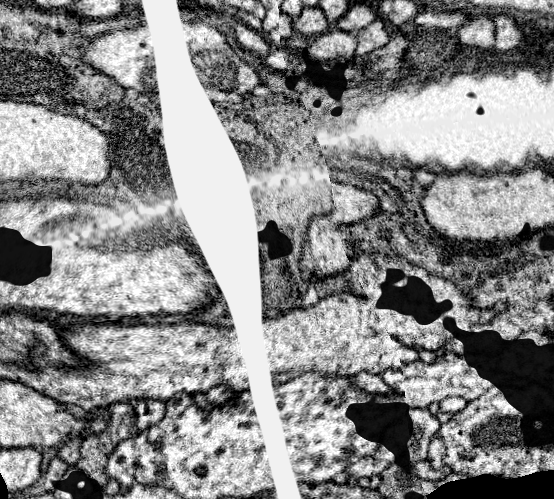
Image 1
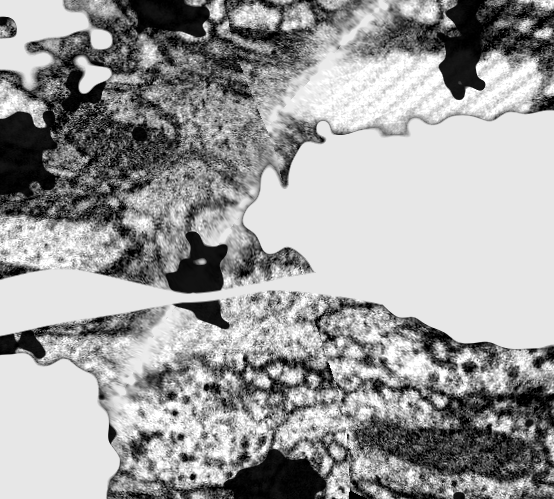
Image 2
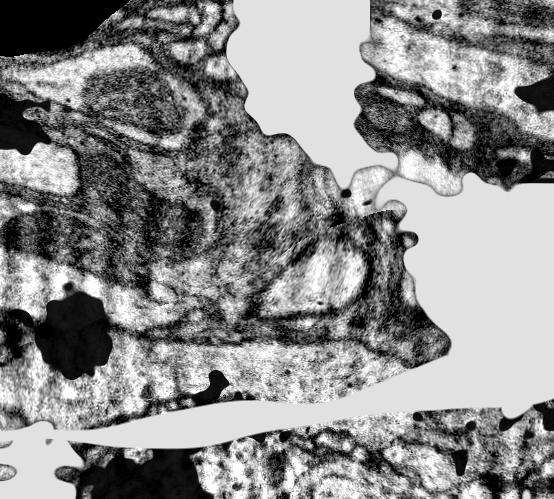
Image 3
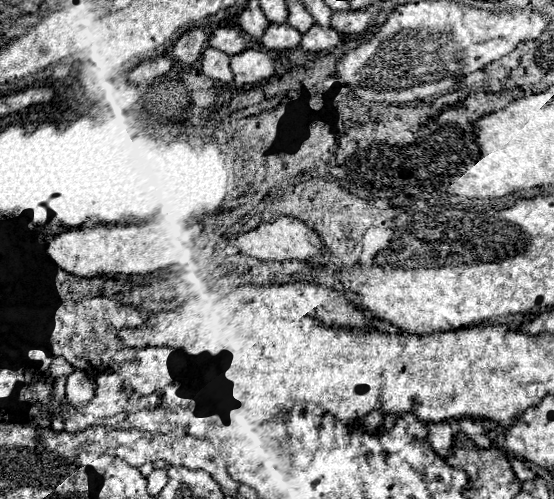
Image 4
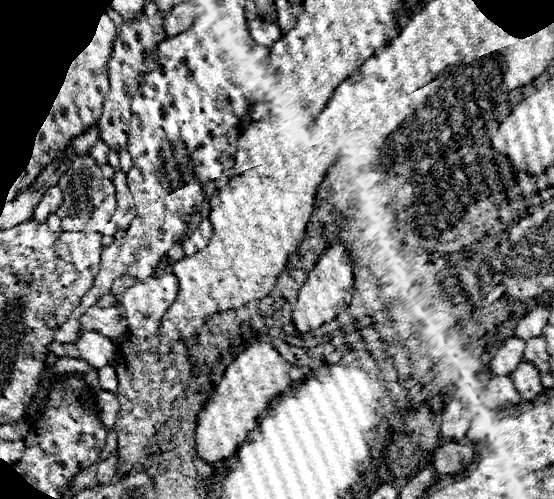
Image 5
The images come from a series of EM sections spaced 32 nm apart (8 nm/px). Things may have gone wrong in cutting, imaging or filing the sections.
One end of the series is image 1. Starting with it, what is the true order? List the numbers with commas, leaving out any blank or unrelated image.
1, 2, 3, 4, 5

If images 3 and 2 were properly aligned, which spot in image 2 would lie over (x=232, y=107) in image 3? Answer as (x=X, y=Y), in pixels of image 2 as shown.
(x=199, y=62)

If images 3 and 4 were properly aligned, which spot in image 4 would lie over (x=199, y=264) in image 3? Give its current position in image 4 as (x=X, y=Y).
(x=343, y=198)

